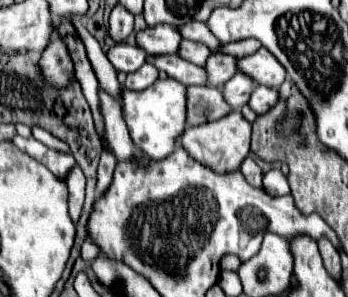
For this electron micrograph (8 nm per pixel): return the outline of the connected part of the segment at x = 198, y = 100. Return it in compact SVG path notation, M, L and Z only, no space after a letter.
M193 85L187 87L187 125L201 125L213 119L221 119L231 111L225 103L221 89Z

